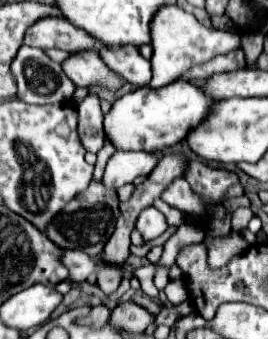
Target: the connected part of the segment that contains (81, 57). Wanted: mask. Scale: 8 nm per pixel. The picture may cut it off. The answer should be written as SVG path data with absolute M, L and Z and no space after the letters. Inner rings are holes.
M72 52L62 62L62 68L66 76L82 88L104 86L110 90L118 90L124 84L124 80L102 62L98 52Z

